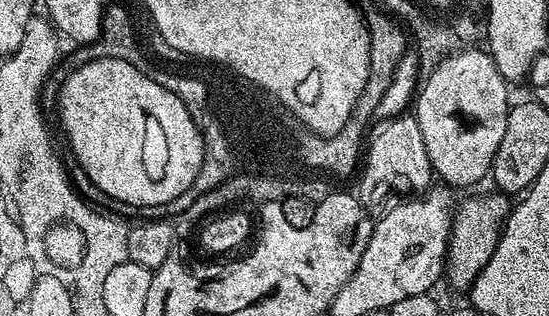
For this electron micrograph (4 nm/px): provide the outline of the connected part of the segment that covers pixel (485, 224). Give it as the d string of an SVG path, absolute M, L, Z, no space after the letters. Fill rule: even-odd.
M492 190L486 196L469 196L456 205L453 213L453 225L449 235L449 255L445 257L445 276L457 288L472 289L475 278L491 262L495 246L501 237L505 220L511 211L511 200L508 195Z

